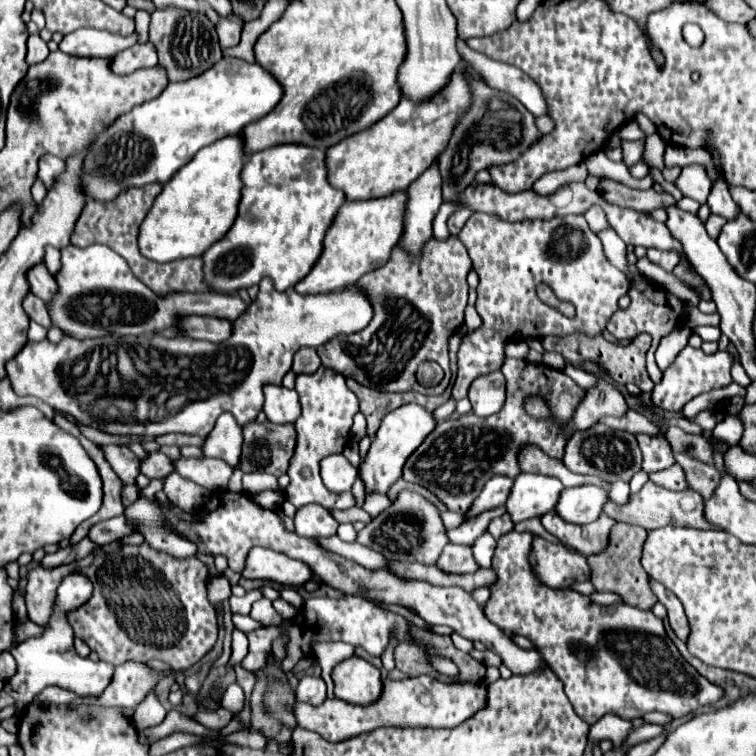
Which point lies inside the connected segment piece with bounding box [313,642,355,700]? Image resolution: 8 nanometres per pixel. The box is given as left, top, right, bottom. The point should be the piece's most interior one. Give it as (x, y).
(329, 654)

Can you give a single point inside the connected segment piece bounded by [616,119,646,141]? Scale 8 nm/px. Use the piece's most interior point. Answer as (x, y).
(630, 131)

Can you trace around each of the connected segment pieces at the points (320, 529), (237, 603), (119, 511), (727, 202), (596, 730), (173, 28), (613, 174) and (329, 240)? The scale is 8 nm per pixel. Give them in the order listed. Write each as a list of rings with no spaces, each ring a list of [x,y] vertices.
[[[307,504],[295,514],[295,532],[299,536],[329,538],[337,534],[337,526],[339,522],[333,518],[333,514],[319,504]]]
[[[259,590],[247,592],[243,598],[231,596],[231,598],[229,598],[229,606],[231,606],[231,612],[233,612],[233,614],[249,614],[249,610],[251,610],[251,604],[253,604],[255,600],[259,600],[259,598],[261,598]]]
[[[59,414],[55,416],[53,422],[55,422],[59,428],[63,428],[63,430],[67,430],[69,434],[75,434],[75,436],[79,438],[81,446],[87,450],[87,454],[91,456],[91,460],[97,464],[97,470],[99,470],[103,482],[103,503],[101,508],[99,508],[99,514],[95,514],[93,518],[81,522],[81,524],[77,526],[77,530],[73,532],[73,536],[71,536],[71,542],[79,542],[83,536],[87,536],[91,524],[97,524],[103,520],[124,514],[125,509],[121,502],[121,478],[113,472],[113,468],[111,468],[109,462],[105,460],[101,448],[99,448],[97,444],[89,442],[71,422],[67,422],[67,420],[65,420],[63,416],[59,416]]]
[[[719,180],[719,182],[713,184],[711,194],[709,194],[709,198],[707,198],[707,206],[711,208],[713,214],[723,216],[725,220],[735,220],[735,218],[741,214],[741,208],[739,208],[739,204],[731,198],[725,180]]]
[[[606,714],[590,727],[588,741],[609,739],[613,742],[613,749],[616,749],[623,743],[632,728],[631,721],[615,714]]]
[[[175,6],[157,8],[151,14],[149,40],[157,48],[159,64],[163,64],[163,68],[167,68],[169,82],[181,82],[181,80],[199,76],[201,72],[209,70],[213,64],[217,64],[223,58],[215,26],[201,12],[187,12],[187,10],[175,8]]]
[[[597,152],[595,156],[589,156],[585,160],[585,164],[590,175],[612,178],[621,182],[621,184],[625,184],[625,186],[629,186],[629,188],[647,190],[647,188],[653,186],[653,178],[649,178],[649,176],[641,178],[641,180],[633,178],[627,172],[627,166],[623,162],[619,162],[619,164],[611,162],[611,160],[607,160],[607,156],[603,152]]]
[[[395,192],[375,200],[345,202],[335,214],[323,240],[323,252],[311,272],[295,286],[299,294],[327,294],[355,284],[367,272],[383,266],[403,232],[403,208],[407,194]]]

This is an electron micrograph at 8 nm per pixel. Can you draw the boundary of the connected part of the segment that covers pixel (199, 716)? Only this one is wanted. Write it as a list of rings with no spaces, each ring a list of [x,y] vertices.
[[[221,707],[217,712],[210,713],[205,711],[197,711],[193,719],[201,723],[209,729],[220,730],[224,728],[233,717],[233,714]]]

